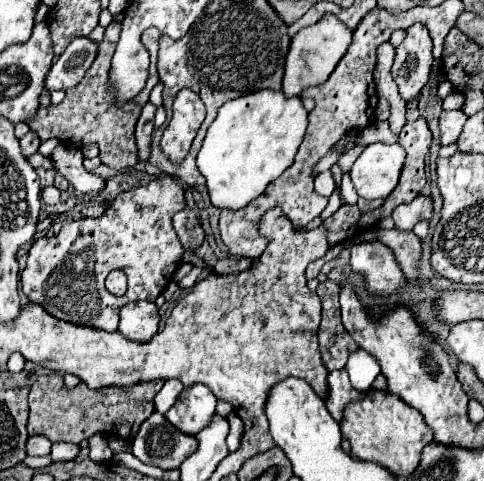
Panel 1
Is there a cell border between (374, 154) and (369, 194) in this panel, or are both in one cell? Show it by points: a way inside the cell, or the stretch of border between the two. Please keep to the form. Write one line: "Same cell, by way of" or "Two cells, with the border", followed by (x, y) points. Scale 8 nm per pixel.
Same cell, by way of (374, 174)

